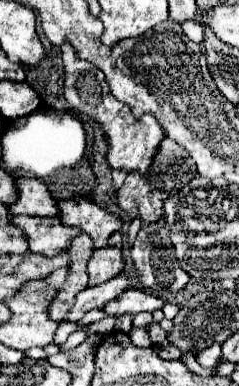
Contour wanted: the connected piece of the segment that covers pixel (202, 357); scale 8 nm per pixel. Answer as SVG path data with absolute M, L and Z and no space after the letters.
M214 341L210 347L206 347L204 351L200 351L198 353L198 363L202 365L202 367L214 367L216 363L218 363L218 359L220 359L220 353L222 351L222 343L218 343L218 341Z

